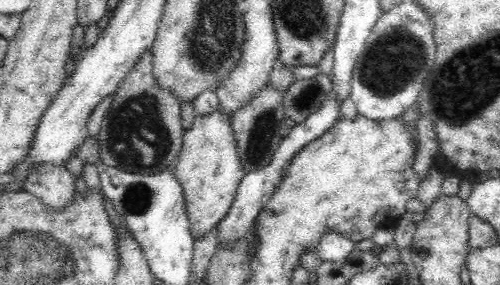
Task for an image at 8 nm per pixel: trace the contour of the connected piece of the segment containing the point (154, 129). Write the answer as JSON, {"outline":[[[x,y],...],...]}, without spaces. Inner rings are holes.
{"outline":[[[151,50],[143,52],[136,60],[135,67],[113,95],[112,107],[98,134],[101,161],[130,174],[155,175],[174,165],[185,133],[180,116],[181,101],[158,86],[152,64]]]}

